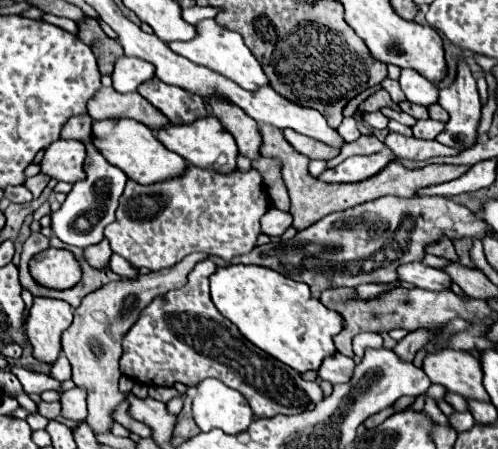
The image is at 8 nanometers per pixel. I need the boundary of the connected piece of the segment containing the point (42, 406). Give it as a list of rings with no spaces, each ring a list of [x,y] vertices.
[[[42,401],[42,403],[38,403],[38,413],[44,415],[46,419],[58,419],[58,421],[66,423],[70,429],[76,427],[74,421],[66,421],[66,419],[60,417],[60,403],[46,403],[46,401]]]

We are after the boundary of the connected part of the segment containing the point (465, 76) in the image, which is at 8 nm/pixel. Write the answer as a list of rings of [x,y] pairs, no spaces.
[[[466,63],[458,65],[456,81],[450,87],[440,89],[438,103],[448,111],[450,119],[444,131],[438,133],[436,141],[458,151],[474,147],[482,117],[482,103],[476,89],[476,79]]]

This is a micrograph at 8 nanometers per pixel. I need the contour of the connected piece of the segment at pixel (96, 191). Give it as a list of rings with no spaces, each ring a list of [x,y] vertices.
[[[92,142],[83,143],[87,150],[86,165],[84,165],[86,179],[74,183],[60,211],[52,213],[52,225],[50,225],[66,245],[76,245],[76,247],[88,247],[102,241],[104,227],[116,219],[114,211],[128,181],[128,177],[118,167],[108,163],[106,157],[94,147]]]

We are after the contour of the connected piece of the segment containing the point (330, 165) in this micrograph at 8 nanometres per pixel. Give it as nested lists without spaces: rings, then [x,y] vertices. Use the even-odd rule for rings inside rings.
[[[374,135],[360,136],[356,141],[347,143],[342,147],[340,153],[328,161],[326,169],[333,169],[345,159],[354,155],[369,155],[376,152],[392,153],[393,152]]]

